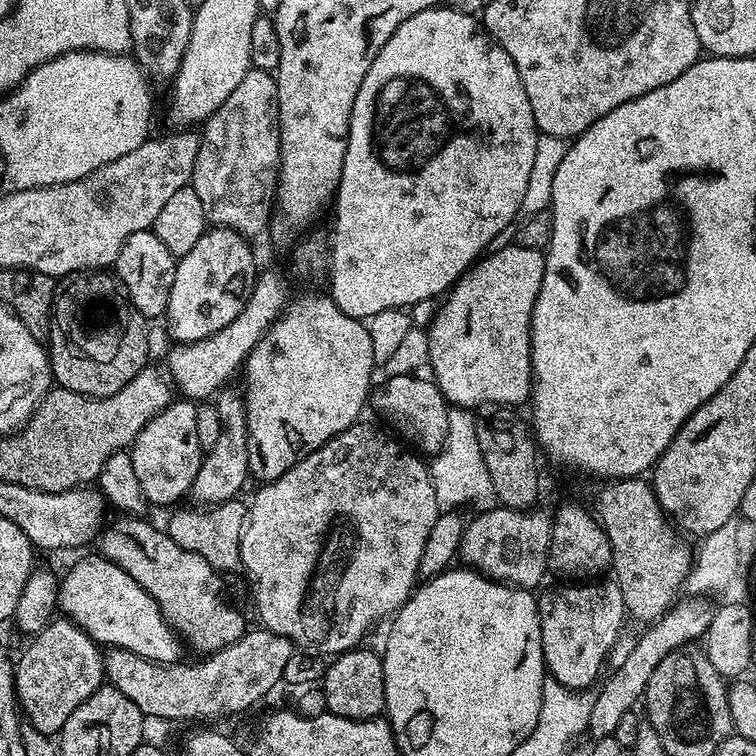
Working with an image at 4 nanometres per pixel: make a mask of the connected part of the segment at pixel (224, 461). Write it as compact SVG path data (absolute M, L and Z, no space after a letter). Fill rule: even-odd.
M224 390L215 397L214 403L218 414L222 418L222 434L218 434L218 442L214 450L203 453L200 469L192 483L191 499L197 505L211 506L224 504L228 500L235 500L241 494L244 483L250 480L248 471L248 427L244 413L244 401L241 393Z

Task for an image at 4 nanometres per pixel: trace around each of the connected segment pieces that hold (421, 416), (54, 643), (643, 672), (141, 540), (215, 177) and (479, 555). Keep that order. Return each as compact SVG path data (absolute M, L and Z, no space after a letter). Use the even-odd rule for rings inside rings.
M418 374L387 377L385 384L375 389L370 404L385 421L382 422L393 433L398 432L405 443L423 455L435 456L445 446L450 408L435 381L420 377Z
M67 618L53 619L29 640L28 649L14 664L14 695L27 723L40 732L56 734L66 718L105 683L104 652Z
M687 598L668 609L659 620L655 621L640 638L633 643L626 662L620 669L608 672L608 681L596 692L594 710L590 710L590 722L587 735L592 738L611 736L621 717L633 711L641 703L645 690L648 689L650 674L658 670L658 662L666 658L666 654L676 652L680 648L691 645L703 637L704 631L710 626L710 618L714 611L714 604L708 598Z
M122 518L120 520L122 521L118 524L109 523L101 531L98 537L99 555L114 562L114 566L126 570L126 574L130 574L130 578L134 578L134 582L138 582L138 586L142 586L142 590L146 590L146 594L154 598L158 610L164 616L164 621L172 627L173 632L187 647L189 644L194 651L200 652L196 654L211 654L230 646L238 637L244 635L246 631L244 620L230 605L220 601L221 577L212 564L206 562L206 558L198 558L198 554L190 554L190 550L182 550L182 546L178 546L178 542L174 542L174 538L170 538L167 531L160 529L159 532L154 525L147 524L147 519Z
M252 68L246 74L246 78L242 78L242 82L238 82L238 86L230 94L230 98L226 98L226 102L222 102L222 106L218 106L218 110L214 110L214 114L209 120L204 121L202 125L202 139L200 141L200 149L198 150L198 158L194 162L194 174L190 187L198 194L198 199L202 201L202 210L206 214L209 225L217 228L229 228L232 232L245 238L253 238L260 231L269 227L274 205L276 202L276 183L280 181L280 115L278 114L278 86L276 85L275 75L271 72L264 72L260 68Z
M492 506L487 510L477 511L477 516L473 520L469 519L465 525L458 549L459 559L467 567L481 572L490 580L498 580L501 584L510 584L514 588L536 590L536 587L543 582L544 575L550 572L548 551L552 545L553 517L549 513L547 516L546 513L540 511L503 506Z

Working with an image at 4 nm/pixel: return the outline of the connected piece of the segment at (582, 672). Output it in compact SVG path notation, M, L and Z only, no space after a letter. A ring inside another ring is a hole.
M614 580L602 581L560 586L537 597L545 669L553 679L573 690L586 690L592 686L607 655L621 637L620 630L626 621L621 588Z

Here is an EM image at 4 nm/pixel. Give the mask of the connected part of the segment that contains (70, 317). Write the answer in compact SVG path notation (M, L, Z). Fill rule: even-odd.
M111 271L71 272L69 276L59 277L56 297L52 299L52 321L46 341L53 381L61 388L87 396L118 394L126 382L149 367L148 328L144 324L147 324L146 318L129 302L119 279Z

